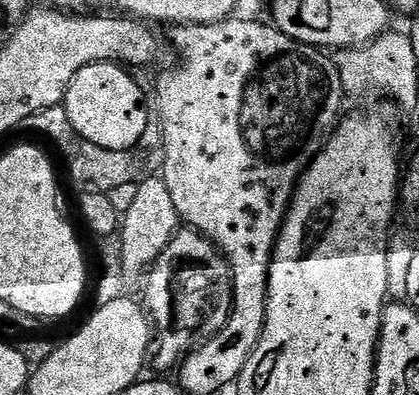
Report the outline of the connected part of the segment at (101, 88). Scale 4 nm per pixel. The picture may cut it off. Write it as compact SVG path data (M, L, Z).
M97 62L80 68L68 88L64 107L76 133L104 149L132 149L143 136L148 121L133 73L116 62Z

